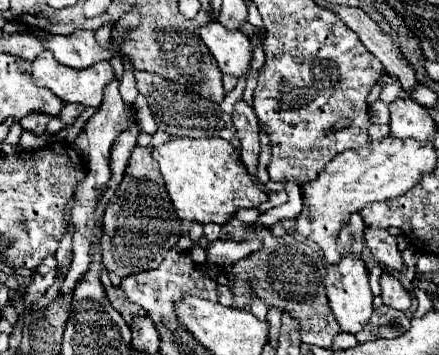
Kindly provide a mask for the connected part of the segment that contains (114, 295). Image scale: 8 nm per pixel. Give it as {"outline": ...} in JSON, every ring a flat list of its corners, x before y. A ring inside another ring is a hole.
{"outline":[[110,286,110,288,106,288,106,294,108,294,112,306,122,314,122,318,124,318,128,324,132,322,132,320,130,320,132,314,144,314,144,312,146,312,146,310,142,310,138,304,130,302,128,296,126,296,118,286]]}

